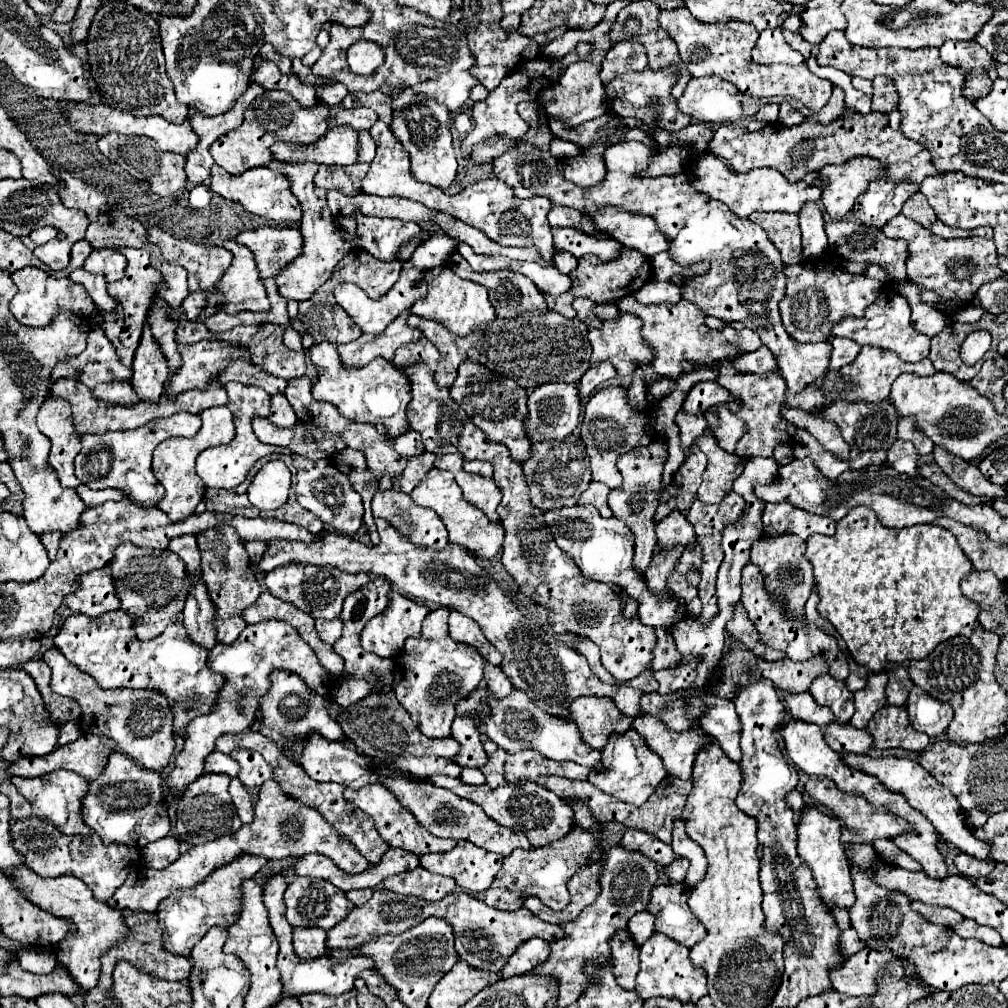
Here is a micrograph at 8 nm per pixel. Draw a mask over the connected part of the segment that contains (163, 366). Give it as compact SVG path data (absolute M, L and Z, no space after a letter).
M144 326L140 346L132 364L130 384L142 402L158 402L164 380L168 378L168 364L160 352L150 326Z

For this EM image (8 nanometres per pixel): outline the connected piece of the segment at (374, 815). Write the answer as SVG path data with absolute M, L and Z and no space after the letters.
M368 784L368 786L360 788L360 790L350 790L350 788L346 788L344 796L346 796L348 802L352 802L352 804L358 806L360 810L364 810L364 812L374 820L378 834L380 834L380 836L386 840L386 844L390 844L390 846L404 848L404 850L410 850L410 852L420 854L420 856L422 856L422 854L428 854L428 852L448 852L448 850L452 850L452 848L456 846L456 840L446 840L446 838L436 838L436 836L432 836L432 834L430 834L424 826L420 826L420 824L416 822L416 818L396 800L396 796L394 796L388 788L384 788L384 786L380 786L380 784Z

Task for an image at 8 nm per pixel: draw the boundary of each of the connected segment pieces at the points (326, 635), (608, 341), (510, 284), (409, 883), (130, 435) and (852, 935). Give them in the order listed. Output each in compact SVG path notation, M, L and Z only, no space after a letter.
M334 618L334 620L316 620L316 630L318 630L318 636L328 642L328 644L334 644L340 634L342 634L342 622L340 618Z
M622 312L618 320L604 322L604 328L590 330L590 366L596 366L600 362L612 362L618 376L630 376L638 364L648 364L654 354L650 348L644 346L640 328L642 324L638 316Z
M454 252L454 254L450 256L448 266L450 266L460 278L474 280L474 282L478 282L478 284L482 284L482 286L488 288L490 302L492 302L492 306L494 306L494 310L496 310L496 318L502 318L502 320L504 320L504 318L518 318L518 316L522 316L522 314L526 314L526 312L534 312L534 310L548 312L546 300L544 300L544 296L540 294L540 290L532 284L532 280L528 280L528 278L522 276L522 274L516 274L516 272L510 272L510 270L478 274L478 272L474 272L474 270L466 264L466 260L464 260L458 252Z
M418 866L414 870L406 870L396 876L386 878L382 886L386 890L408 894L408 896L418 896L424 900L440 900L456 888L456 882L452 878L432 874L426 868Z
M178 412L168 418L154 420L142 428L126 432L106 432L100 436L86 434L82 436L82 450L74 460L76 476L82 484L92 490L100 488L118 488L128 500L140 506L156 506L164 498L164 486L152 474L152 452L154 448L172 436L192 438L200 430L200 416L190 412Z
M848 928L848 930L844 930L842 936L840 936L840 946L842 946L844 956L848 958L848 956L852 956L854 952L862 950L862 948L864 948L864 942L856 936L856 932L854 932L852 928Z

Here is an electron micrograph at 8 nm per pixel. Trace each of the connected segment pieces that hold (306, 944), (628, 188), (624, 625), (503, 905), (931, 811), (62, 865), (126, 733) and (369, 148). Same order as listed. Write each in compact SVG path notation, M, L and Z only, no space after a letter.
M294 928L294 952L298 958L314 958L326 952L326 932L320 928Z
M628 140L612 144L604 152L604 162L608 168L604 182L594 188L578 188L560 176L562 162L558 158L532 144L520 144L494 160L494 174L514 190L516 198L544 196L552 204L570 206L588 216L594 216L606 206L614 206L630 214L646 214L654 218L658 230L670 242L668 254L676 264L688 268L688 264L696 264L700 258L710 260L710 270L706 274L682 276L680 292L684 300L694 302L708 316L716 316L726 322L740 320L748 328L756 330L762 344L776 354L778 368L790 392L804 390L808 384L822 384L832 346L828 342L802 344L784 330L778 310L778 304L786 292L784 264L778 248L770 242L768 234L764 234L764 228L748 218L736 216L728 210L728 206L710 198L708 194L696 192L694 184L684 172L656 178L642 176L656 154L656 148L642 142Z
M416 364L406 370L412 384L412 400L406 410L406 418L412 430L422 436L422 444L428 452L448 454L460 452L464 460L486 460L494 466L494 482L502 492L502 502L498 506L498 516L504 526L504 546L502 564L514 576L520 592L530 596L536 604L550 610L550 624L558 634L586 634L592 638L602 652L602 666L620 682L630 680L646 668L652 660L652 648L656 644L654 628L640 624L638 618L624 620L620 616L620 598L612 586L594 582L582 576L582 572L572 564L572 558L556 546L548 526L544 524L542 510L532 506L528 500L528 486L522 468L504 444L490 442L480 428L472 424L468 414L462 412L458 404L450 398L448 388L436 388L432 372L424 364Z
M620 822L596 824L590 830L584 830L582 826L574 826L574 830L564 840L556 840L548 846L532 848L532 850L516 848L510 856L504 858L500 872L496 874L492 886L486 890L484 902L498 910L516 910L522 906L520 898L532 894L532 896L538 896L548 908L562 910L570 902L570 894L566 890L566 882L570 880L570 876L576 874L582 866L588 866L590 854L594 850L602 850L606 840L622 830L624 830L624 824Z
M844 754L844 760L852 768L858 768L862 772L872 772L892 792L904 794L906 800L908 800L908 804L912 808L920 810L932 822L932 826L936 828L936 832L940 836L944 836L944 840L952 842L960 852L970 854L970 856L974 856L978 860L990 860L992 846L988 842L984 842L984 840L976 840L976 836L972 834L972 830L968 826L964 826L964 810L960 808L956 796L952 796L952 792L948 792L948 788L944 788L934 776L930 776L918 762L908 760L908 758L894 758L894 756L870 758L870 756L860 756L860 754Z
M32 816L24 820L24 824L12 824L10 826L12 840L16 844L16 850L26 856L26 866L32 868L42 878L54 878L72 874L80 878L94 894L96 900L106 902L112 898L112 894L124 884L136 862L140 860L140 852L128 846L110 844L104 846L102 840L96 834L90 836L64 836L56 830L56 826Z
M58 648L46 650L42 660L48 662L48 666L52 668L52 682L50 682L52 692L74 698L80 704L82 708L80 728L84 732L112 738L124 754L128 754L148 770L160 772L170 764L170 756L176 748L176 734L172 724L174 720L172 708L162 692L150 688L104 690L96 684L96 680L90 674L82 672L76 664L68 662L64 654L58 652Z
M368 131L359 132L358 144L358 162L370 163L376 155L376 145Z

